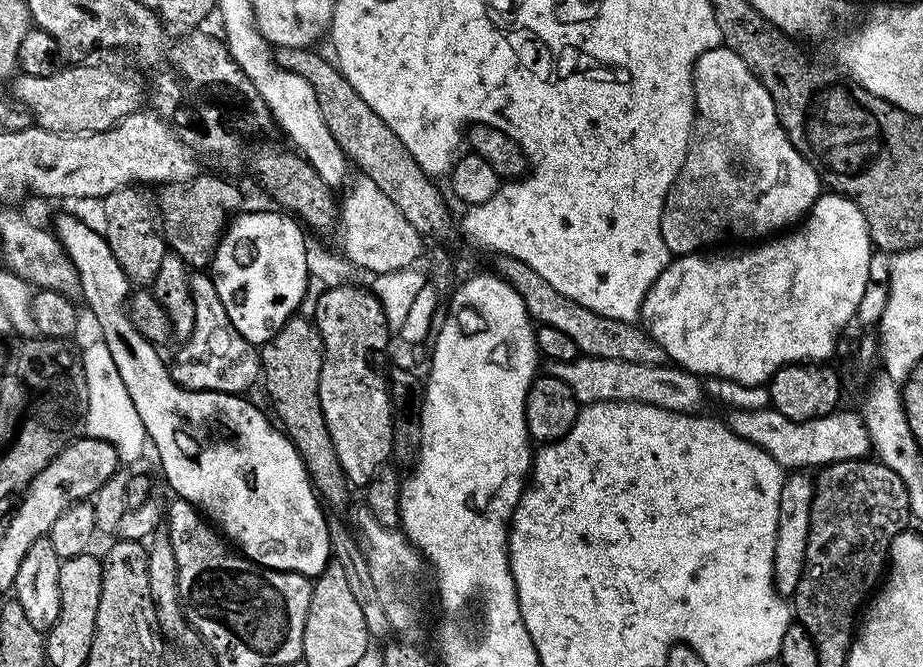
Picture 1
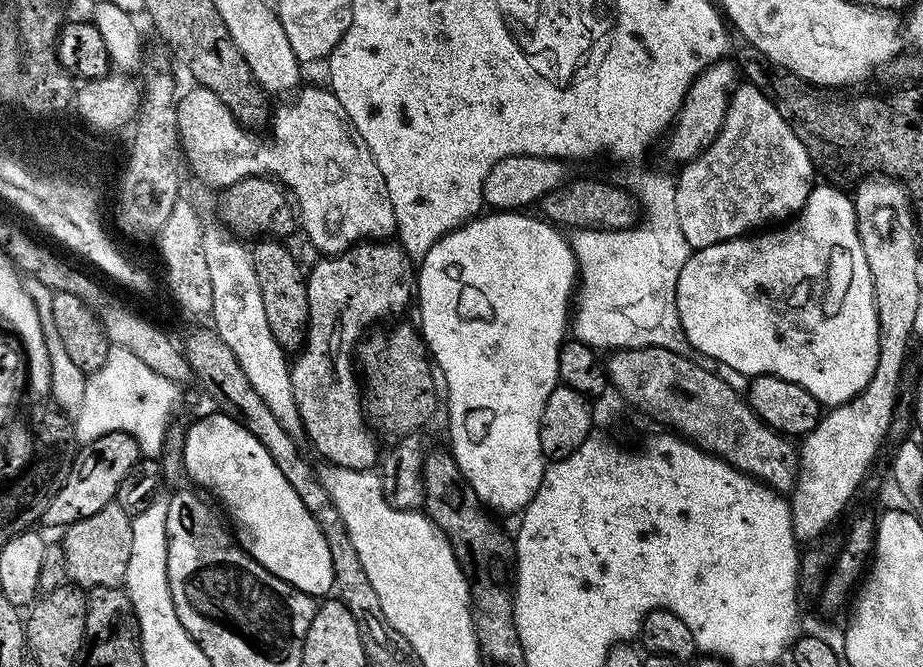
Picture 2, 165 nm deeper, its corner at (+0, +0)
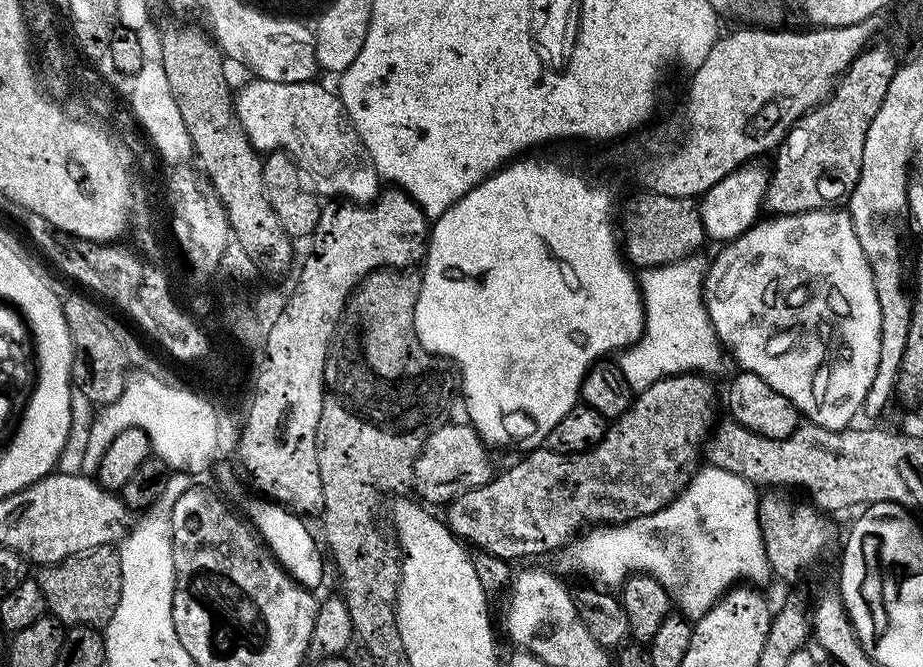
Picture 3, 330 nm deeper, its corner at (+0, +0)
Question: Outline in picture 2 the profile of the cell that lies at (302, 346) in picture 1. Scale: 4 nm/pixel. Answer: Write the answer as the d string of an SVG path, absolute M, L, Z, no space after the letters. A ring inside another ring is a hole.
M260 238L253 244L256 245L251 245L250 251L254 274L258 274L262 307L266 309L266 322L270 322L270 334L274 334L285 353L295 353L304 347L304 337L308 335L308 281L305 269L297 260L297 253L279 239Z

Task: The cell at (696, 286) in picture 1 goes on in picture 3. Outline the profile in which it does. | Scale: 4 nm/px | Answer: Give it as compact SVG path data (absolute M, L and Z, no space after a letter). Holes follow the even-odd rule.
M843 207L819 208L809 212L800 212L797 216L773 215L772 220L765 219L747 228L736 240L729 240L715 257L711 257L708 270L704 273L704 305L710 314L710 322L714 326L716 336L721 345L740 363L745 372L758 374L778 394L786 394L790 402L800 412L801 417L823 428L849 427L852 420L864 407L866 390L870 390L870 382L874 382L874 374L878 370L878 350L880 349L880 331L882 330L882 310L878 310L878 294L874 294L874 278L870 274L870 266L866 262L866 254L862 250L862 242L858 242L858 234L854 230L852 216Z

